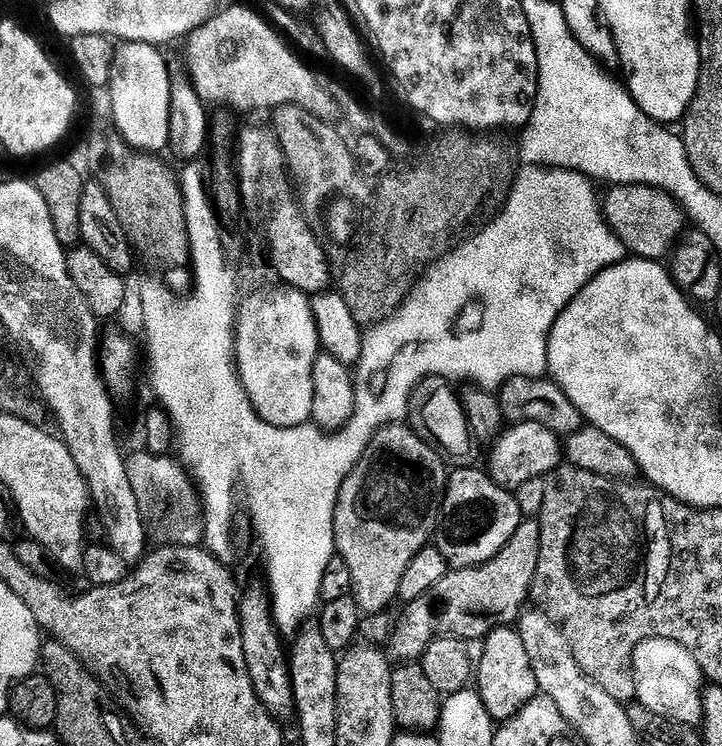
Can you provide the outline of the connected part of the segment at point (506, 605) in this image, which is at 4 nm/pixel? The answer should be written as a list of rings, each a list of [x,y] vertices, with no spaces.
[[[524,518],[516,536],[510,538],[507,546],[493,560],[477,564],[475,568],[449,571],[438,586],[408,604],[412,609],[412,632],[424,632],[424,628],[428,628],[428,620],[424,620],[424,612],[432,612],[428,604],[440,604],[440,612],[444,612],[444,628],[460,624],[456,636],[469,642],[479,641],[498,627],[515,625],[525,611],[528,591],[533,591],[536,582],[541,546],[542,526],[539,519]]]

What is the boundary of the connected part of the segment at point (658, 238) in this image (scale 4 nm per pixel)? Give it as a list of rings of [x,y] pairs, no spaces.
[[[618,184],[607,189],[602,209],[605,221],[633,257],[663,261],[686,231],[686,213],[669,192],[645,184]]]

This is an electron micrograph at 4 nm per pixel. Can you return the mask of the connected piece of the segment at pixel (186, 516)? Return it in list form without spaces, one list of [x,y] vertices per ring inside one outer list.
[[[147,450],[140,452],[130,452],[126,458],[127,474],[130,476],[130,484],[134,488],[134,492],[138,494],[141,503],[150,507],[158,504],[158,512],[156,514],[156,528],[154,524],[154,534],[162,539],[159,541],[178,545],[190,545],[192,547],[201,547],[204,539],[204,514],[202,504],[199,500],[199,495],[195,483],[185,471],[183,464],[172,456],[158,456]]]

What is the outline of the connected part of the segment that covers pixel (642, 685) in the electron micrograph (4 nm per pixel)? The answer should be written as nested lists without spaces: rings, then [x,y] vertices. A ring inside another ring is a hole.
[[[650,637],[639,644],[632,659],[635,699],[648,712],[668,716],[692,727],[703,721],[705,678],[697,658],[673,639]]]

